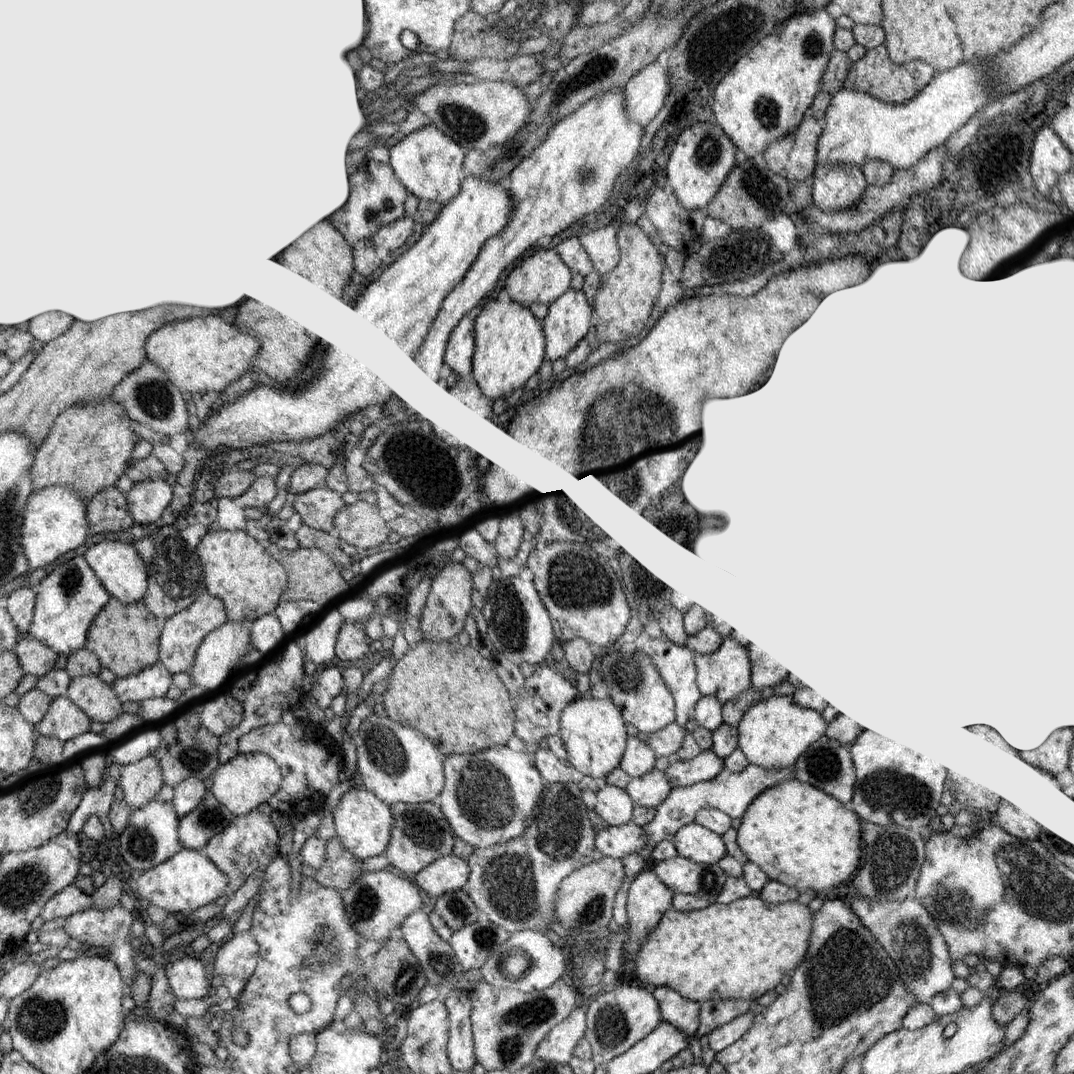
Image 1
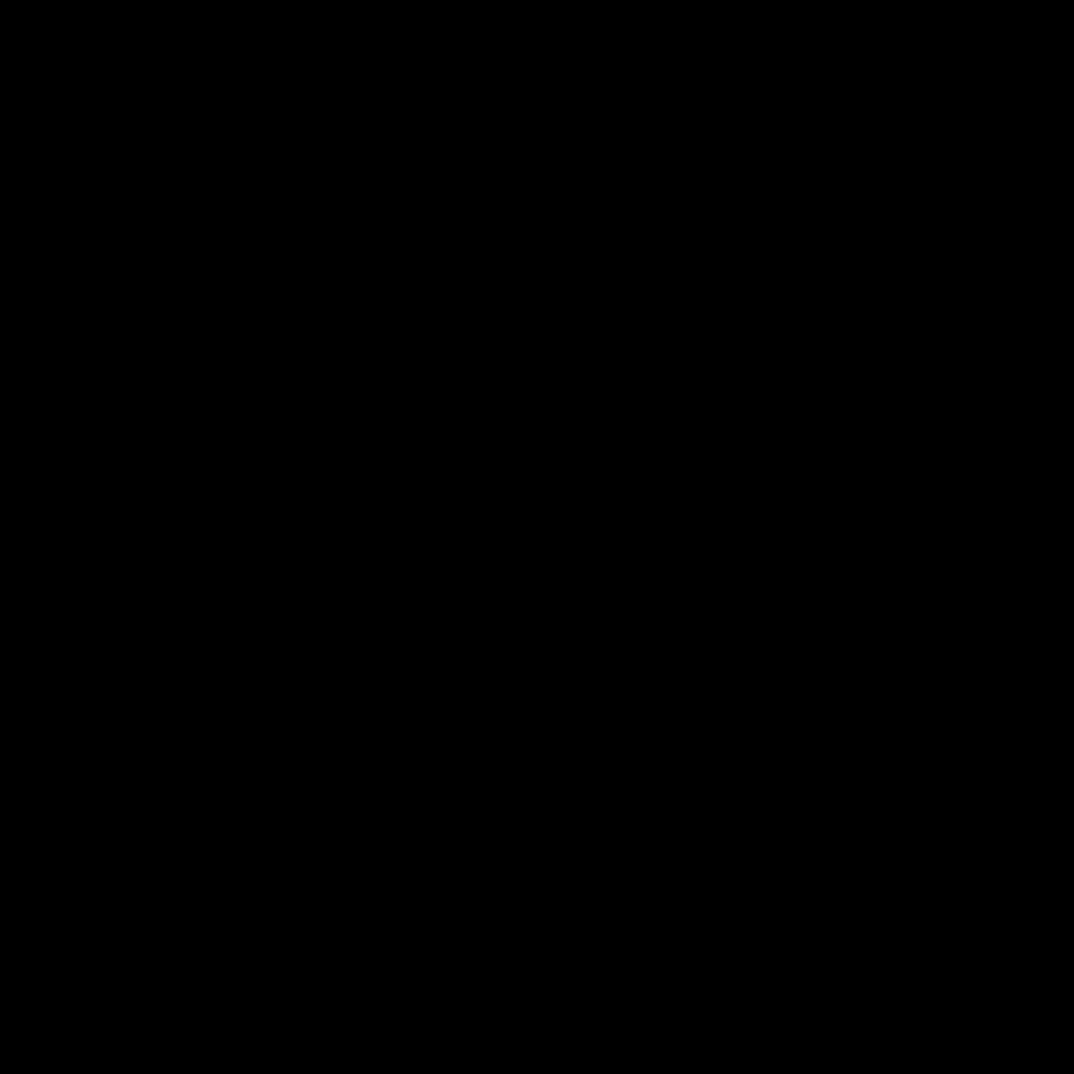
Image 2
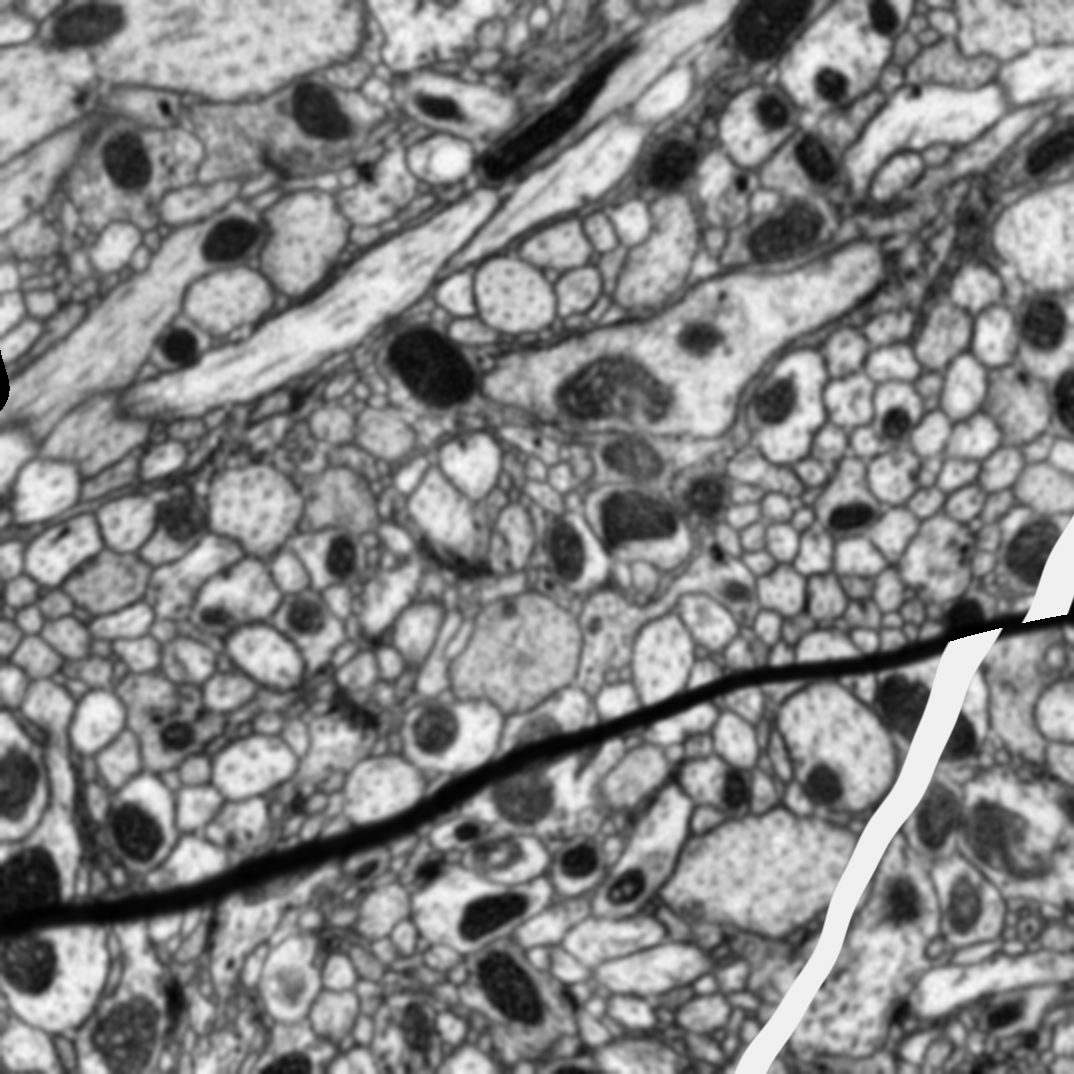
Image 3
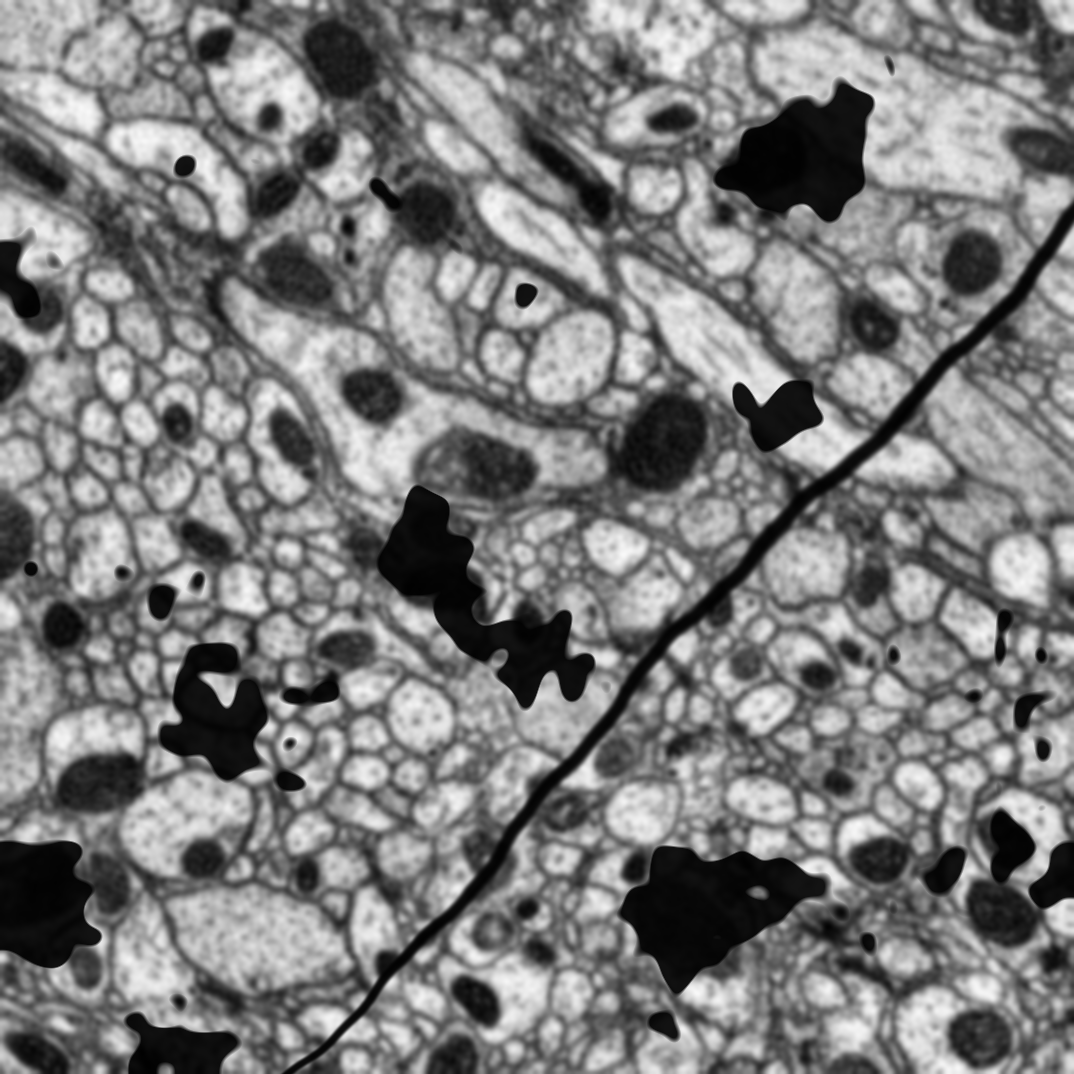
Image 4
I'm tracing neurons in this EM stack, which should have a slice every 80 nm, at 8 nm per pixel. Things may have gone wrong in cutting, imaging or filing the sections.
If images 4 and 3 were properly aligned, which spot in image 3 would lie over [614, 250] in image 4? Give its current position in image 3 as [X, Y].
[476, 209]

